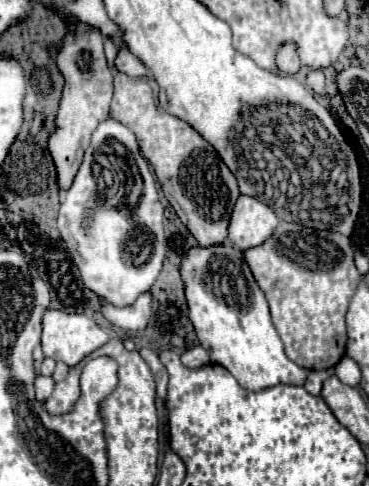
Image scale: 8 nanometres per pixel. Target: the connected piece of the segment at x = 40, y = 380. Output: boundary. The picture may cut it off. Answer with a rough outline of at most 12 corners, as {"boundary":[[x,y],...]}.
{"boundary":[[35,376],[35,396],[43,404],[53,392],[53,378]]}

